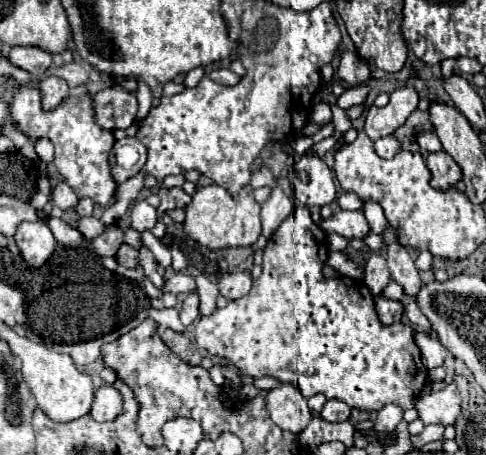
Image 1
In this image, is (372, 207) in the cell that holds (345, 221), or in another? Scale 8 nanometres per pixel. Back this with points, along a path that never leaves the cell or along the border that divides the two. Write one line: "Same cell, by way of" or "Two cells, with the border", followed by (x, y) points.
Two cells, with the border (363, 209), (364, 214), (368, 219), (368, 224), (370, 225), (371, 231)

